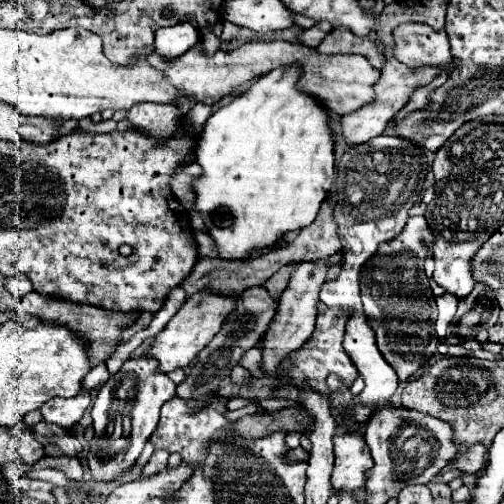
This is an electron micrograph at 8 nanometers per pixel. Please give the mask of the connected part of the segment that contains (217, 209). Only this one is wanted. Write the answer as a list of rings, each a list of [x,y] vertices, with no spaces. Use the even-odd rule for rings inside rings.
[[[293,65],[291,69],[273,69],[267,77],[255,81],[249,91],[215,111],[199,135],[197,163],[203,173],[199,179],[193,179],[191,185],[195,193],[191,211],[197,211],[203,217],[205,231],[213,239],[219,259],[247,259],[257,249],[275,247],[285,233],[311,225],[321,203],[331,193],[335,163],[329,115],[313,97],[297,91],[297,79],[299,65]]]

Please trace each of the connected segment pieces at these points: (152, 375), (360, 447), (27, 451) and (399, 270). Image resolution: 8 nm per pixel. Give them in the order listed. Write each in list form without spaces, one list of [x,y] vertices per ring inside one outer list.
[[[151,357],[125,361],[119,373],[101,385],[91,411],[95,437],[87,449],[87,463],[95,481],[109,483],[133,469],[159,423],[163,403],[171,397],[175,397],[175,383],[167,375],[157,373],[157,361]]]
[[[347,431],[335,435],[335,467],[331,485],[337,491],[355,493],[363,489],[363,473],[371,465],[371,453],[367,453],[367,443],[361,431]]]
[[[23,431],[23,433],[19,435],[19,441],[21,441],[21,445],[19,445],[19,457],[21,457],[23,463],[35,465],[41,457],[45,457],[41,443],[35,441],[35,437],[31,437],[31,433]]]
[[[415,217],[395,239],[379,245],[377,253],[363,265],[359,277],[367,323],[375,333],[381,355],[395,369],[399,381],[407,381],[427,359],[431,359],[439,343],[435,333],[437,305],[433,297],[423,293],[429,289],[423,271],[427,257],[425,245],[431,245],[431,233],[427,231],[423,217]]]

